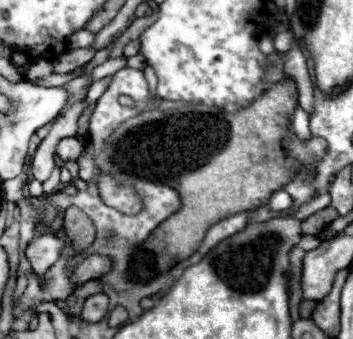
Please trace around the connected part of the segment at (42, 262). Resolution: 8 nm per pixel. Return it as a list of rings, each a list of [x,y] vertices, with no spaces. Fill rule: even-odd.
[[[45,234],[37,236],[29,248],[27,248],[27,258],[31,260],[31,268],[43,276],[49,266],[53,266],[61,258],[61,250],[65,248],[65,240],[55,236],[55,234]]]

